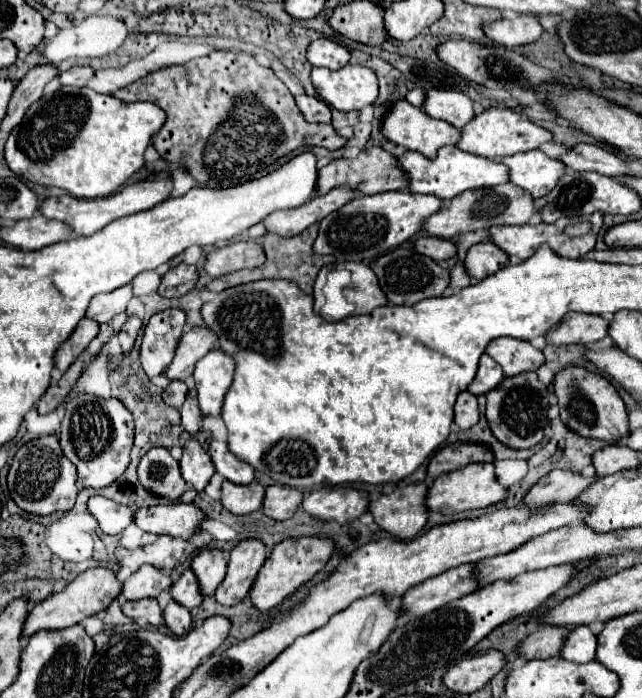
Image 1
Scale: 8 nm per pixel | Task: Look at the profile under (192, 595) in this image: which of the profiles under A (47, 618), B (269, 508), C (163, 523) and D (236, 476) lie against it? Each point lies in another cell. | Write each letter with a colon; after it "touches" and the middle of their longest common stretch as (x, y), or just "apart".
A: apart
B: apart
C: apart
D: apart

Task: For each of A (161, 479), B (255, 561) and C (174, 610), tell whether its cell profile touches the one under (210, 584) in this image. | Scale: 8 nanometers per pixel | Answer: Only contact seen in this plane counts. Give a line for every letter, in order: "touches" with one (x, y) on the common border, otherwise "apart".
A: apart
B: touches (224, 576)
C: apart

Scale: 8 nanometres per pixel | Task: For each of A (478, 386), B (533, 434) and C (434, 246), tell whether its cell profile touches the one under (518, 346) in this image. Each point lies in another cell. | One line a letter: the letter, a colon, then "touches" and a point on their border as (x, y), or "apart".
A: touches (497, 362)
B: touches (519, 373)
C: apart

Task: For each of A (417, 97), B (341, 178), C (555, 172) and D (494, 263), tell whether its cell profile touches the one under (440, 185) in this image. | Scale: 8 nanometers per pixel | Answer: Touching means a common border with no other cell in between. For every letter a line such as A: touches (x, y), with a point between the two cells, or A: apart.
A: apart
B: touches (405, 172)
C: touches (508, 169)
D: apart

